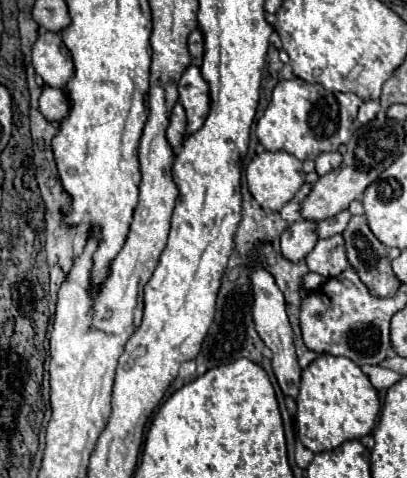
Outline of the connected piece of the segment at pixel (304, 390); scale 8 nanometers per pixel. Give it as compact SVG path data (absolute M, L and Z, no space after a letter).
M323 353L301 373L297 397L299 439L313 453L335 449L349 439L361 439L373 431L379 407L377 391L359 365L347 357Z

